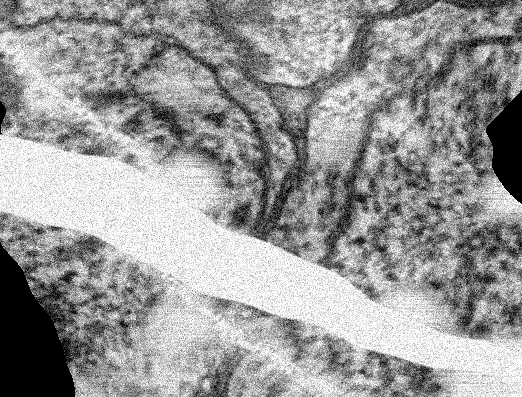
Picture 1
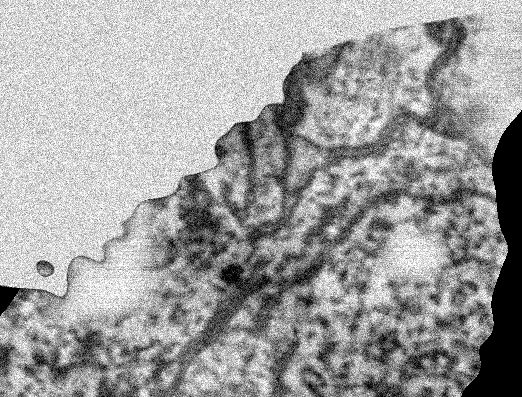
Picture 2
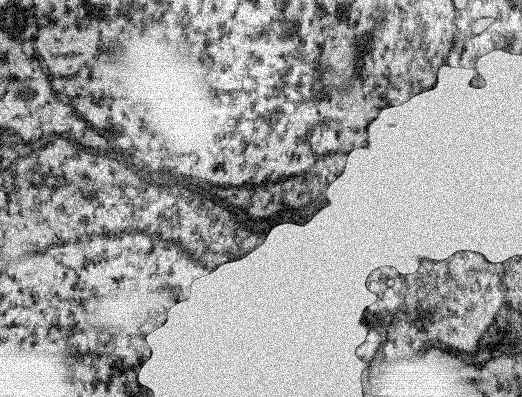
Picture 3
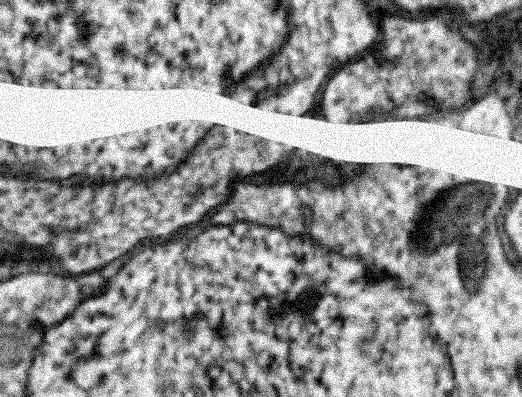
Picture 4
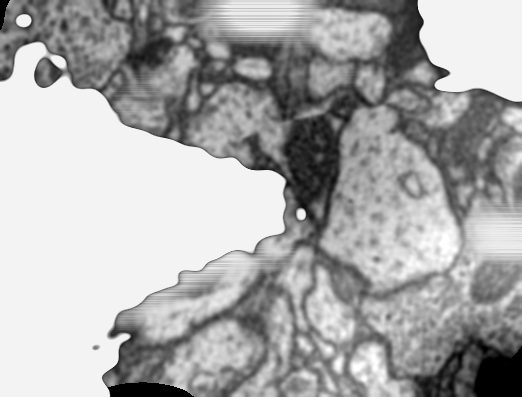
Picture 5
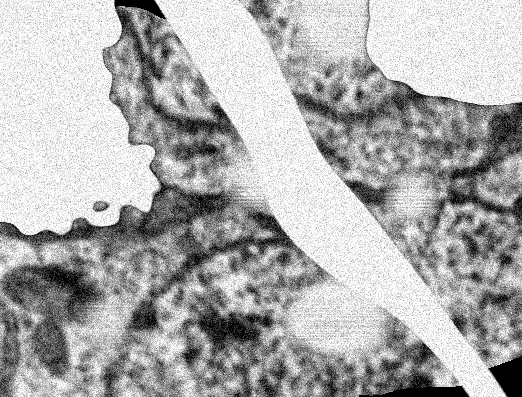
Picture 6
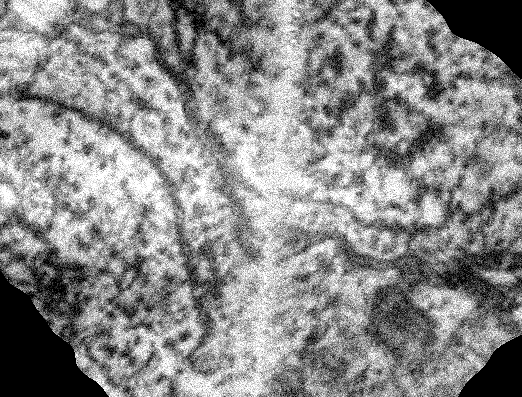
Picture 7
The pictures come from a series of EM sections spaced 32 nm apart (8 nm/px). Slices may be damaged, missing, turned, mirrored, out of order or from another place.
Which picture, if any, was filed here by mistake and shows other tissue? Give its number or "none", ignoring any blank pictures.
5

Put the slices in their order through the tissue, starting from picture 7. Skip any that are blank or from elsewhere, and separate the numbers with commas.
7, 3, 1, 2, 6, 4

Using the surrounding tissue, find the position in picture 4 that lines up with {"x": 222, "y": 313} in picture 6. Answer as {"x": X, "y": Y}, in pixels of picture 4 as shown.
{"x": 295, "y": 290}

